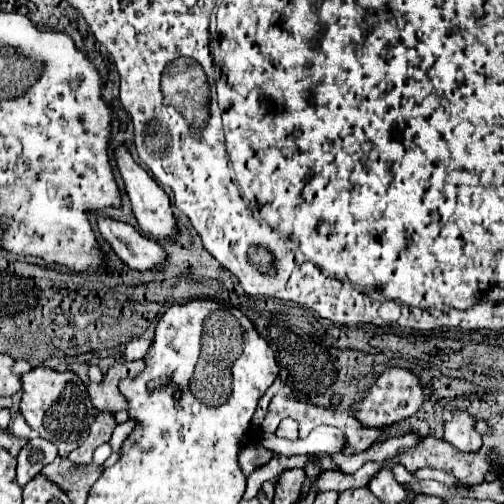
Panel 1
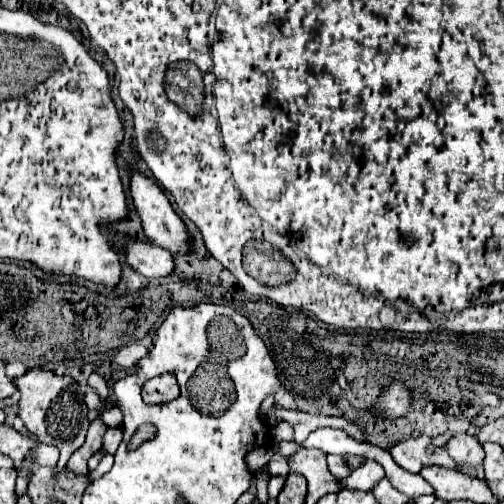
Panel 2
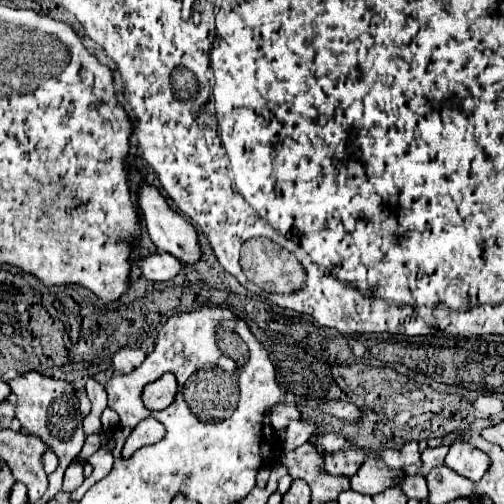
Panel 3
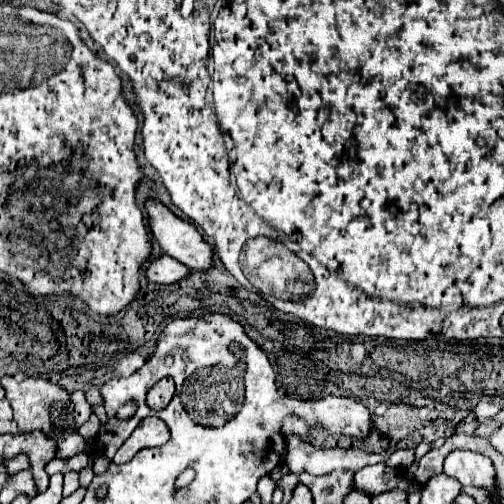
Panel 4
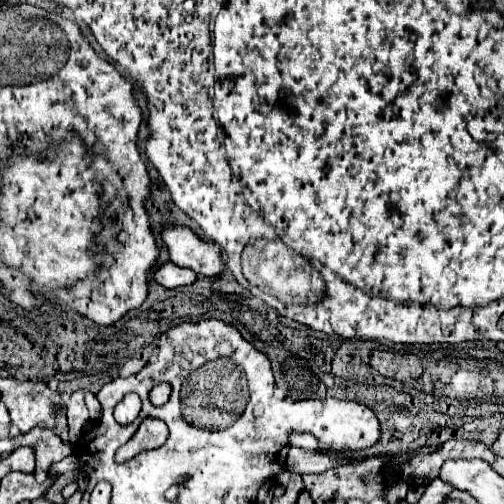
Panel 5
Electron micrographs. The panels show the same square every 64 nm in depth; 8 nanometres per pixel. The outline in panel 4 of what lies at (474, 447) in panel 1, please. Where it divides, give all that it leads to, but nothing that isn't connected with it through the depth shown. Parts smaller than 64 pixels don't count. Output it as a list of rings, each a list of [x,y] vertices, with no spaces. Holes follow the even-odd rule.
[[[456,450],[448,454],[444,460],[444,474],[456,478],[462,486],[476,486],[488,492],[498,490],[492,460],[470,450]]]

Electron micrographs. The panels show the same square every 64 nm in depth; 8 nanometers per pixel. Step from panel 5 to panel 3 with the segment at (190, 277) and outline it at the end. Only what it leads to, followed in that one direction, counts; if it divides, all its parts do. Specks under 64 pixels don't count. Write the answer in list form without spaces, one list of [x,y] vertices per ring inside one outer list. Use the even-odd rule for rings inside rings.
[[[162,252],[162,254],[150,254],[148,258],[140,260],[140,270],[144,278],[150,282],[168,282],[182,272],[182,264],[180,260]]]

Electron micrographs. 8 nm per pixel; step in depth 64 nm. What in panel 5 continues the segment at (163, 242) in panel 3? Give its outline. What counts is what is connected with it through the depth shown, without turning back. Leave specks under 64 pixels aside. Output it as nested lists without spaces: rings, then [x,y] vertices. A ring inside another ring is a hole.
[[[172,226],[162,232],[162,238],[170,250],[170,260],[182,268],[190,268],[200,276],[216,278],[224,272],[226,260],[220,246],[202,242],[190,228]]]

